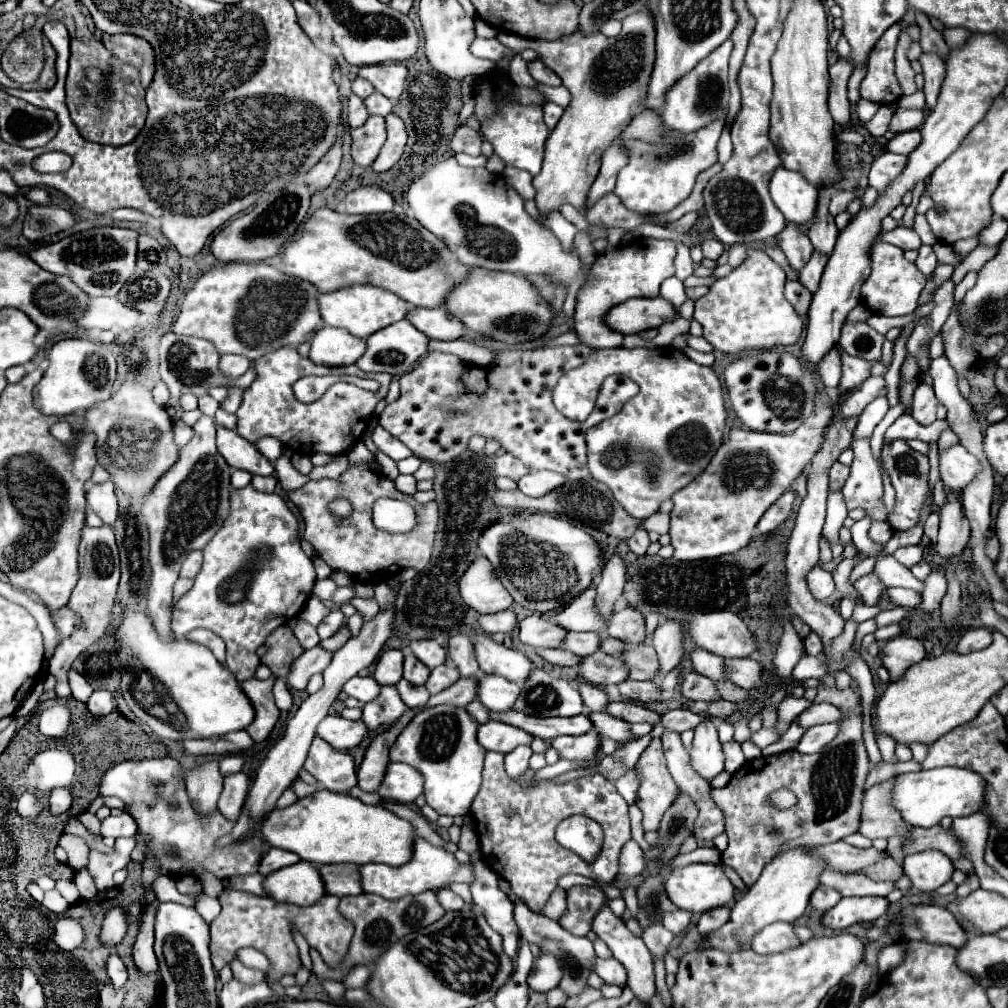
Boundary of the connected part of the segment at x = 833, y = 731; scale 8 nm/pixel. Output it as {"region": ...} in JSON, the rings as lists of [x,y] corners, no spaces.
{"region":[[[819,724],[819,726],[813,726],[813,728],[809,728],[803,734],[797,750],[803,752],[803,754],[815,754],[825,744],[829,744],[839,734],[839,730],[841,730],[839,724]]]}

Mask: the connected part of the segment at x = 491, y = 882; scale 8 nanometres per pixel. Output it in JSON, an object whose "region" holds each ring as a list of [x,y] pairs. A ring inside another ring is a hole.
{"region":[[[483,860],[473,862],[473,904],[483,910],[489,926],[503,936],[505,954],[515,960],[517,958],[517,924],[513,918],[513,902],[509,902],[507,894],[499,888],[499,876],[485,866]]]}

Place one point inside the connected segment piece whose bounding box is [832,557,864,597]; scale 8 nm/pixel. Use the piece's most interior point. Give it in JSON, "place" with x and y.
{"place":[842,571]}

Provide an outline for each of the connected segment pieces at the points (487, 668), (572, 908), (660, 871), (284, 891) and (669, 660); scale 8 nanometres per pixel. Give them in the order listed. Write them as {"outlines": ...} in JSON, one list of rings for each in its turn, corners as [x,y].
{"outlines":[[[[487,634],[475,636],[475,654],[483,674],[499,674],[521,686],[531,676],[533,662],[523,652],[495,644]]],[[[573,886],[567,890],[567,910],[559,918],[559,924],[575,936],[585,936],[591,930],[595,912],[605,904],[605,894],[599,888]]],[[[679,790],[675,802],[673,802],[671,808],[665,812],[665,816],[663,816],[663,820],[661,820],[661,824],[659,824],[659,830],[657,830],[659,840],[645,852],[645,870],[641,872],[643,882],[637,886],[639,912],[637,912],[637,916],[635,916],[635,920],[639,922],[639,926],[641,926],[643,930],[645,930],[649,924],[653,924],[653,922],[661,922],[667,912],[673,912],[673,910],[677,908],[677,906],[669,900],[669,896],[667,896],[667,892],[665,892],[665,878],[671,874],[671,866],[669,866],[669,864],[671,864],[671,860],[679,854],[681,844],[683,844],[689,836],[695,834],[697,814],[699,814],[699,808],[697,808],[695,800],[693,800],[687,792]]],[[[303,860],[267,874],[263,880],[263,890],[265,896],[273,898],[275,902],[295,906],[311,906],[325,894],[317,866]]],[[[667,618],[661,622],[653,634],[653,648],[659,658],[659,672],[655,676],[655,684],[661,684],[661,680],[679,664],[683,656],[683,626],[677,620]]]]}

